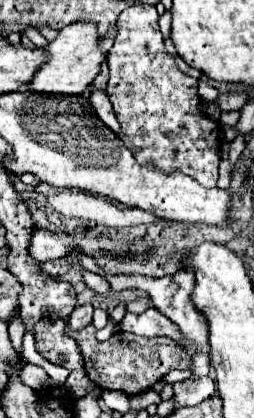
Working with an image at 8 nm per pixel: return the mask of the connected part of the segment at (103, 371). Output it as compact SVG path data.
M69 324L65 326L67 334L79 344L83 360L85 360L85 370L91 382L95 382L103 390L123 390L129 396L141 394L143 390L149 390L157 380L161 380L171 368L189 368L189 358L187 354L177 346L167 336L159 338L143 338L135 336L131 332L115 332L109 340L99 342L95 338L95 326L89 324L81 330L71 330Z

